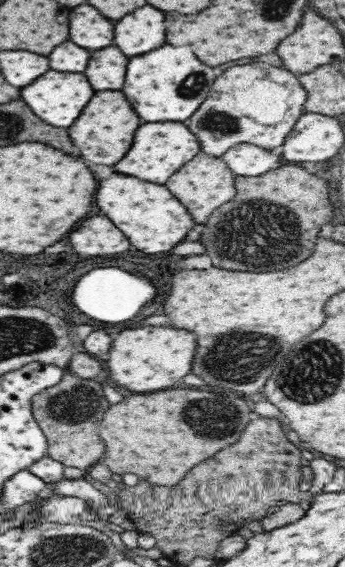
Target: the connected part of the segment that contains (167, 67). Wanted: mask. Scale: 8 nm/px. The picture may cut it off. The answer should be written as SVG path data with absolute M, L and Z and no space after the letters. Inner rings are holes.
M164 45L146 55L134 57L128 63L128 75L124 83L124 95L146 123L154 121L186 121L198 111L208 97L208 91L216 79L212 67L198 61L190 47Z

